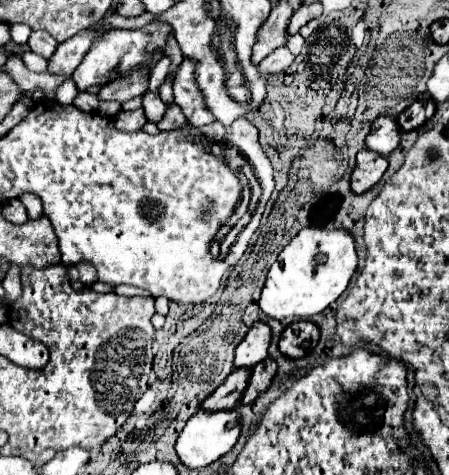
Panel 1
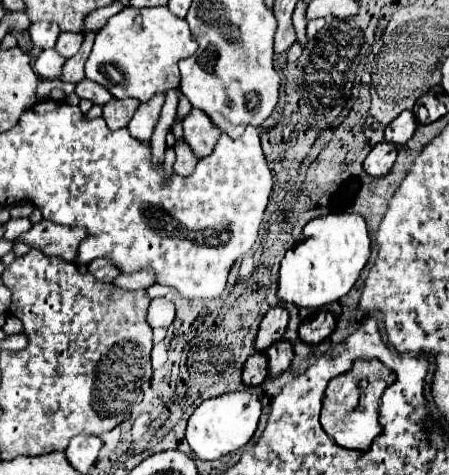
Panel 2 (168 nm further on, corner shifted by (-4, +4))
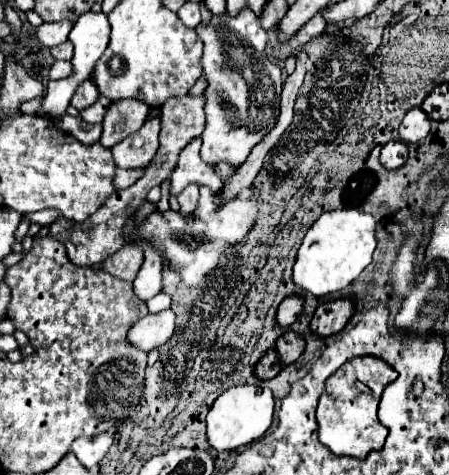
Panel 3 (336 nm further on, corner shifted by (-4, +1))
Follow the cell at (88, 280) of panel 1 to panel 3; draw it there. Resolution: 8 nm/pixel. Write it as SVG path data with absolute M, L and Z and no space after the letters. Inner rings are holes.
M124 245L120 251L116 251L104 261L104 271L122 281L134 281L142 265L142 259L142 245Z

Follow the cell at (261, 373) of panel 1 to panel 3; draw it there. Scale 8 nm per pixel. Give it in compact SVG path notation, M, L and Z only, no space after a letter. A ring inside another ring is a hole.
M286 329L284 335L276 341L276 351L278 351L280 359L282 359L286 365L292 363L292 361L296 361L296 359L302 355L304 347L306 347L304 337L302 337L300 333L292 331L292 329Z

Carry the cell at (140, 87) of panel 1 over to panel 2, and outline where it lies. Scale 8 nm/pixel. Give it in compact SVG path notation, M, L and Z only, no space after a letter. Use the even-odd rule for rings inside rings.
M82 80L78 86L76 86L76 94L80 98L86 98L86 100L92 100L94 104L104 104L104 96L106 94L106 88L90 80Z

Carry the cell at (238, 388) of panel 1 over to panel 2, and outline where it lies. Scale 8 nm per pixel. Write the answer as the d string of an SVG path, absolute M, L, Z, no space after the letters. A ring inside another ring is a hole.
M264 352L252 354L242 370L242 382L248 388L256 388L260 386L264 380L268 378L268 358Z

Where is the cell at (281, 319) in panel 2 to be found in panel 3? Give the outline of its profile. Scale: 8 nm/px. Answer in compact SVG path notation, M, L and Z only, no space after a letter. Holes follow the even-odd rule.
M288 295L278 307L278 315L276 315L278 325L280 327L292 325L294 319L298 317L298 313L302 313L302 307L304 307L304 299L300 295Z

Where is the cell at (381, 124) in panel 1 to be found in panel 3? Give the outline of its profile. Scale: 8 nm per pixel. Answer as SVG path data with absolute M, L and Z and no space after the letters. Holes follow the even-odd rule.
M412 107L400 125L400 139L406 143L416 143L424 139L430 133L430 123L432 119L420 107Z

